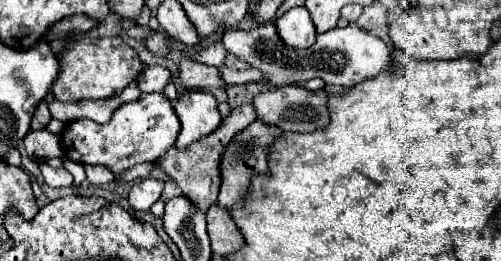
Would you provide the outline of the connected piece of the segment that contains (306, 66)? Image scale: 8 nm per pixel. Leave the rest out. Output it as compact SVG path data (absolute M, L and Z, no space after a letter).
M272 23L260 25L252 31L238 31L228 29L222 37L224 47L234 53L238 59L246 61L250 67L256 67L264 73L264 81L282 87L282 85L300 85L308 79L320 77L326 85L340 85L352 87L366 79L374 79L380 73L388 71L392 65L392 47L388 47L380 37L356 27L354 23L340 29L332 29L316 37L316 43L306 51L296 51L284 47L280 41L276 27Z

